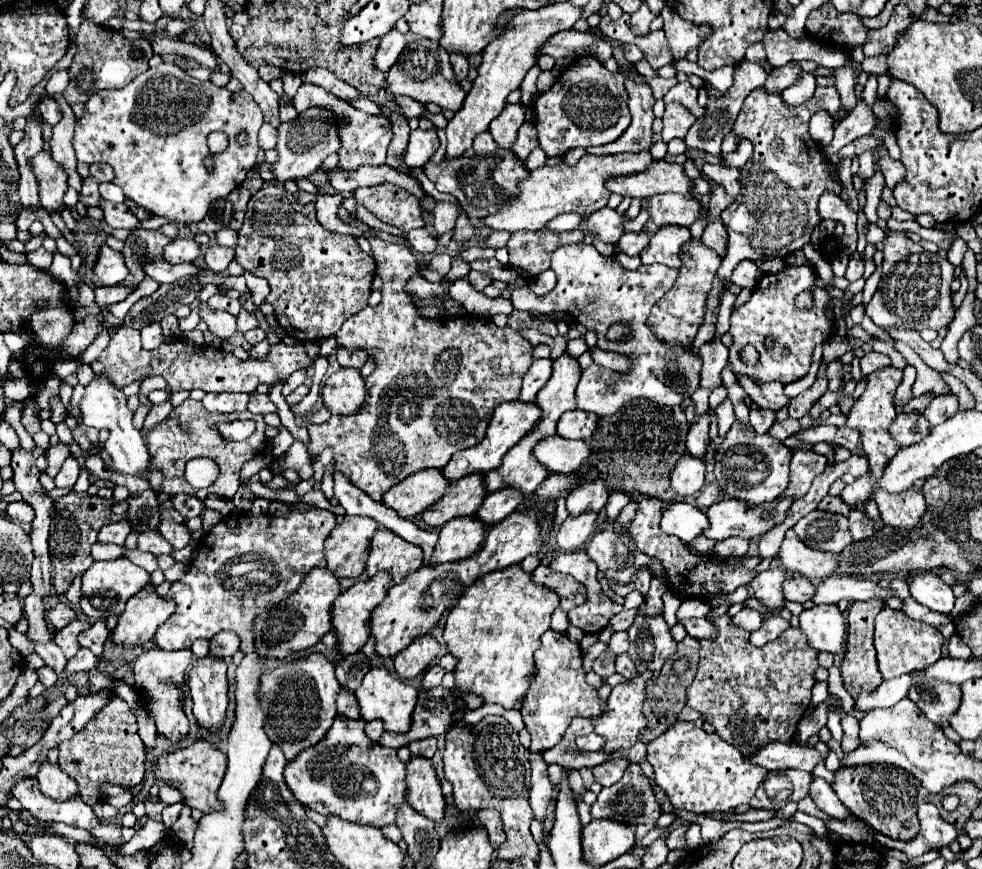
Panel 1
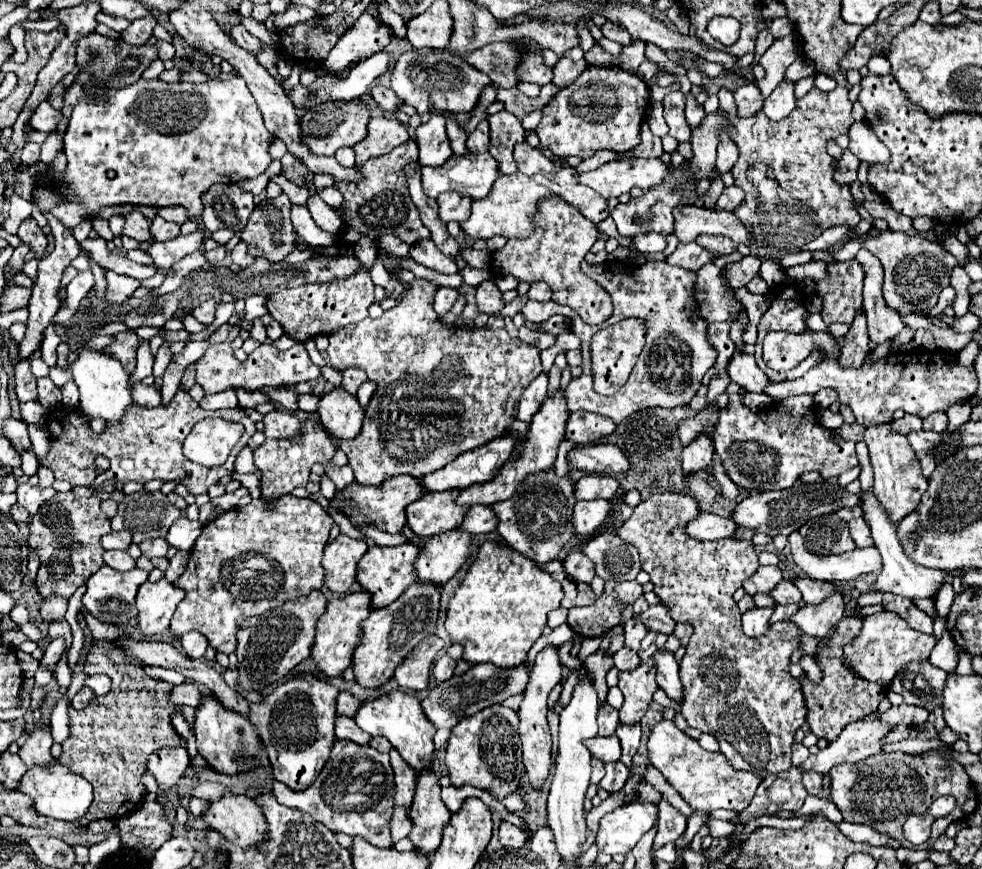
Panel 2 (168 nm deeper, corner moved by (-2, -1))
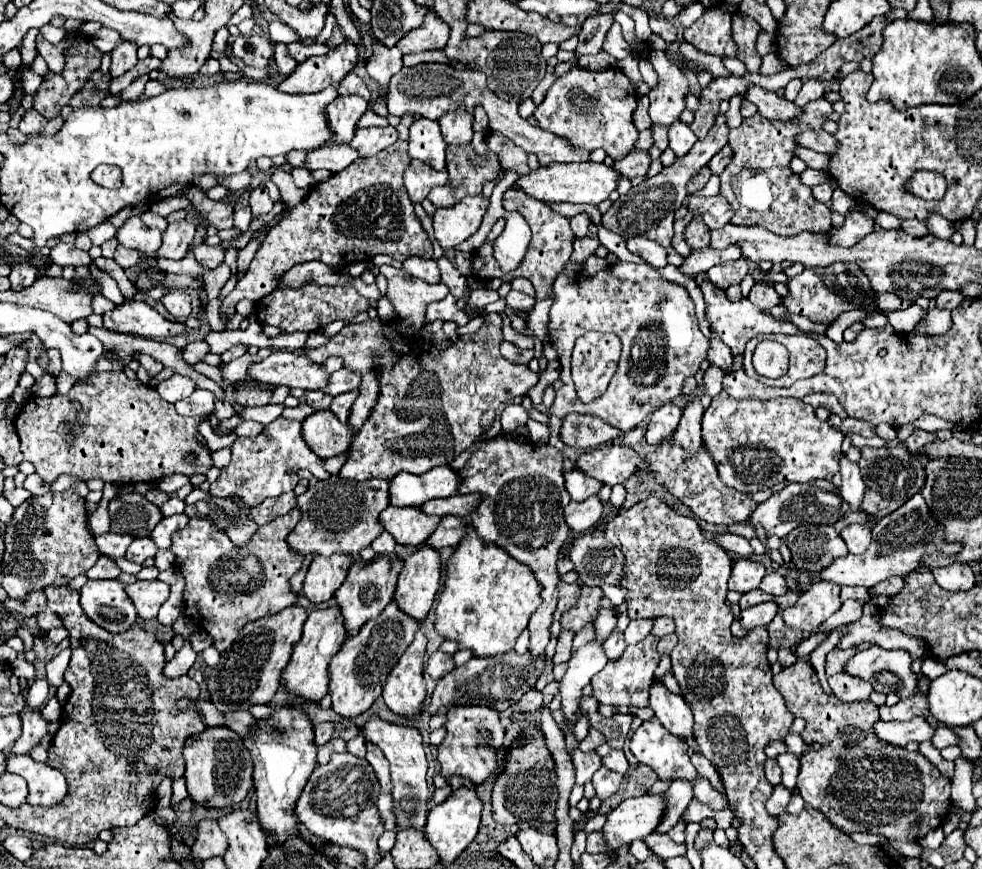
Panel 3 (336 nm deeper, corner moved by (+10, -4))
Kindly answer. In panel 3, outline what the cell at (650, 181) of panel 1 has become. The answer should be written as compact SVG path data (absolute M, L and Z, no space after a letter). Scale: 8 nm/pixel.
M586 162L586 164L550 164L540 166L538 170L532 170L528 176L520 176L514 182L516 190L522 190L524 194L532 196L534 200L540 200L544 204L552 202L568 202L568 204L600 204L610 196L612 190L616 190L616 180L620 174L614 168L608 168L606 164L598 162Z

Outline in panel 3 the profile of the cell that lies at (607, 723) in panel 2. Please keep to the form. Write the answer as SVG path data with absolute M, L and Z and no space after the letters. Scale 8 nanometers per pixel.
M590 728L588 736L580 742L580 750L584 750L584 752L588 752L588 750L596 750L596 748L602 746L604 742L606 742L606 740L604 740L604 734L600 734L598 730Z

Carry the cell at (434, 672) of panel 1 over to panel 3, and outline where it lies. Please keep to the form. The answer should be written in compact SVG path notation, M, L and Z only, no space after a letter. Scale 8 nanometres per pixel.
M436 650L436 652L430 656L428 664L426 664L426 672L428 672L434 680L440 680L442 676L446 676L446 674L452 672L452 670L454 670L454 660L452 660L450 654L446 654L446 652L442 652L442 650Z

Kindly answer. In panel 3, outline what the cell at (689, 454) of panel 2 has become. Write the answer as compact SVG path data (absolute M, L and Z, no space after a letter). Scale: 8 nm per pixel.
M700 396L692 398L688 402L688 406L684 408L684 414L680 418L680 424L674 432L676 442L688 452L688 454L696 454L702 446L702 434L700 434L700 422L702 422L702 414L704 414L704 406L700 402Z

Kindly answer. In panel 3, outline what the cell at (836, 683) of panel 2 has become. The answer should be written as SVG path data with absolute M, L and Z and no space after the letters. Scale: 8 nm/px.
M800 658L794 666L788 666L776 674L774 686L784 696L788 710L796 718L806 720L806 728L800 736L806 744L814 746L814 750L800 756L800 774L796 782L796 788L806 804L822 812L838 830L846 834L870 832L882 834L890 840L902 838L914 842L942 824L950 808L950 780L942 776L938 768L930 764L920 752L908 752L906 748L894 744L880 744L880 740L872 736L872 724L880 720L878 706L874 702L862 700L848 704L836 696L824 694L816 672L806 658Z

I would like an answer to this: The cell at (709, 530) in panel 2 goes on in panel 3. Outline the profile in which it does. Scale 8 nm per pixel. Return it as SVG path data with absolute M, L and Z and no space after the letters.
M722 534L722 536L712 536L712 540L716 542L716 544L720 544L726 552L734 552L734 554L738 554L740 558L752 558L754 556L754 552L752 552L752 546L750 546L750 542L746 540L746 538L742 538L742 536L736 536L736 534Z

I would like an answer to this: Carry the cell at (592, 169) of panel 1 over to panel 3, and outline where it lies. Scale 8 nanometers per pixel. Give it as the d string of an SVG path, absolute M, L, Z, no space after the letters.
M466 196L452 208L438 208L432 216L434 238L442 248L454 248L470 238L488 210L488 200L482 196Z

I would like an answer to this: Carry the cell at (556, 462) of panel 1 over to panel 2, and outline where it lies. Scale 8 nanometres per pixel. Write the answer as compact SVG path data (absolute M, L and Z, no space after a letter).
M598 443L588 447L572 447L566 455L566 461L572 469L580 469L586 473L600 473L600 475L616 475L624 473L630 467L628 457L610 443Z

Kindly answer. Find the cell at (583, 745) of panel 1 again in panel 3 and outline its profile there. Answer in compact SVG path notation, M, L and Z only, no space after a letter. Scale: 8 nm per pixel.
M604 744L596 752L602 756L602 762L604 762L606 768L616 770L620 774L628 772L628 760L626 760L626 756L624 756L622 750L616 750L616 748L610 748L608 744Z

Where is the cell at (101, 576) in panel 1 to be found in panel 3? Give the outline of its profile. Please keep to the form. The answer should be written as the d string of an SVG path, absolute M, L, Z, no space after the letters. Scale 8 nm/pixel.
M88 580L80 590L80 606L94 624L112 634L126 632L138 620L120 580Z

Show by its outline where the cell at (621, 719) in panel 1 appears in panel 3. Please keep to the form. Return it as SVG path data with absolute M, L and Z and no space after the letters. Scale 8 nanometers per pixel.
M646 636L640 644L628 646L624 654L618 660L610 660L606 668L596 674L592 680L593 696L598 703L616 706L648 706L648 684L654 680L654 670L660 662L660 654L657 652L659 638Z

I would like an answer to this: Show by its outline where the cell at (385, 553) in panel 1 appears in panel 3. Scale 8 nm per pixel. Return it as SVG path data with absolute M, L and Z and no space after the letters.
M376 556L374 562L356 562L352 564L344 584L338 588L338 592L334 594L336 604L342 612L344 618L344 628L346 628L346 638L350 638L352 634L356 634L368 620L372 620L372 616L378 616L392 600L394 590L396 590L396 580L398 574L402 570L402 562L394 556Z

